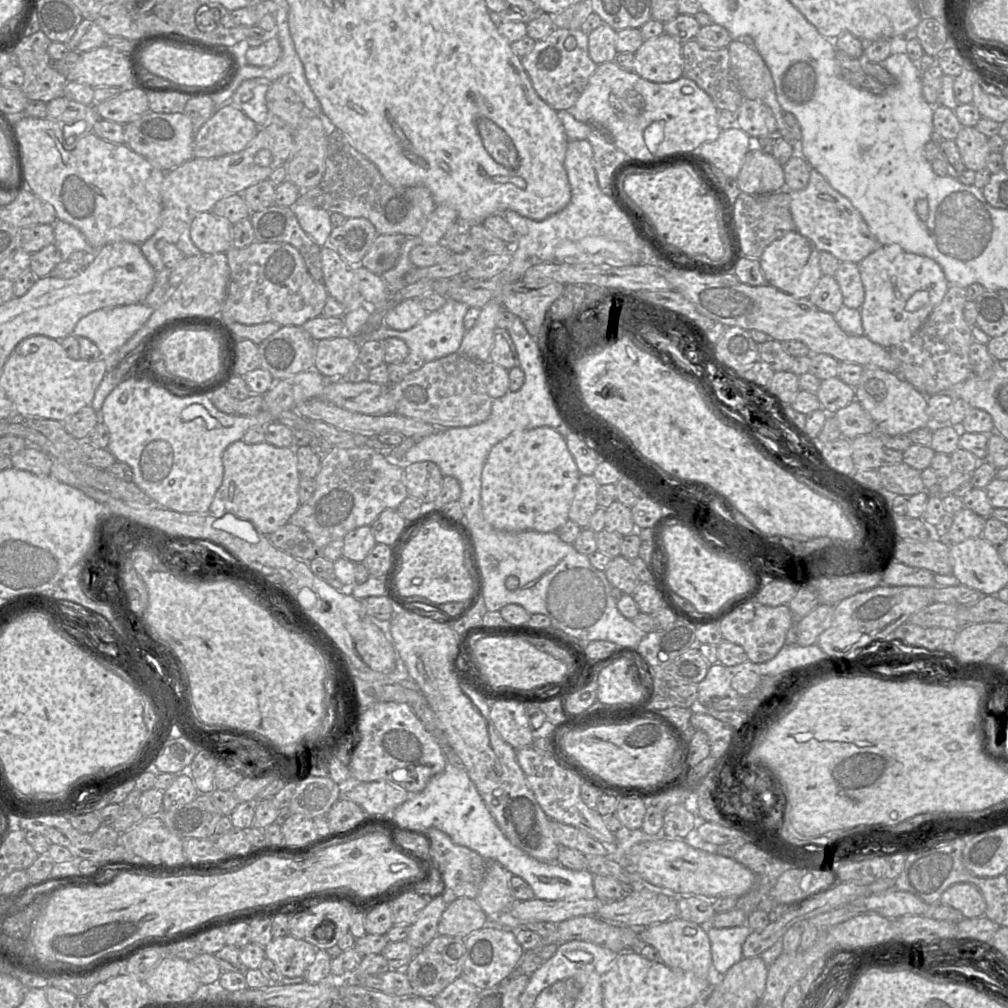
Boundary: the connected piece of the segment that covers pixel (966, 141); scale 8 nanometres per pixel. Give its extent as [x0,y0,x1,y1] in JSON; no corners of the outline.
[954,127,991,172]

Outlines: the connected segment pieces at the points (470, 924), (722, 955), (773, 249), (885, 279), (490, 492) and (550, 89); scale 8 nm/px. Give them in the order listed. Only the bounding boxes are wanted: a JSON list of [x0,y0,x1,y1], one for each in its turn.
[[438,897,488,938],[707,924,750,977],[759,230,823,298],[858,245,950,349],[481,427,581,532],[521,27,598,112]]

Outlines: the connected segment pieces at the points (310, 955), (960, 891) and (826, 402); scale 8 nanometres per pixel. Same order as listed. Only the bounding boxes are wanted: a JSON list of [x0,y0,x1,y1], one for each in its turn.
[[264,935,317,977],[939,883,986,918],[816,377,855,415]]

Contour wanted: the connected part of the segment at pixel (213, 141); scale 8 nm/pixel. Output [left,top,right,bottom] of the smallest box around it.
[194,104,259,158]

